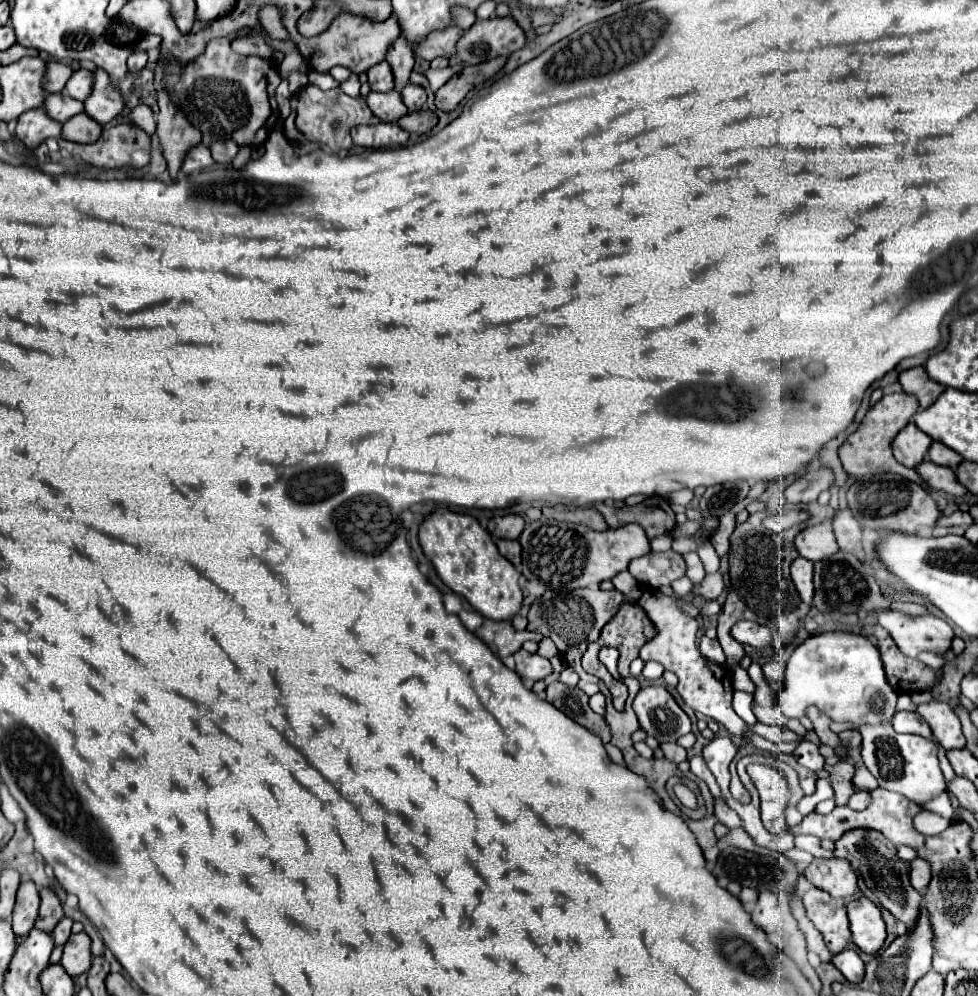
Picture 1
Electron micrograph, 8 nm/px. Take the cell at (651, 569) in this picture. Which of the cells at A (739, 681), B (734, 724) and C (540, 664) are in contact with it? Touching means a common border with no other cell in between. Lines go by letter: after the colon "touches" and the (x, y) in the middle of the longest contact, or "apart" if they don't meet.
A: apart
B: touches (651, 588)
C: apart

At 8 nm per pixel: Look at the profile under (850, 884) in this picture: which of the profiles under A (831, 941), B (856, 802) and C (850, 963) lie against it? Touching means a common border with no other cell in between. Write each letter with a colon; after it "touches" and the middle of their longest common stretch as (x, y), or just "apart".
A: touches (827, 892)
B: apart
C: apart

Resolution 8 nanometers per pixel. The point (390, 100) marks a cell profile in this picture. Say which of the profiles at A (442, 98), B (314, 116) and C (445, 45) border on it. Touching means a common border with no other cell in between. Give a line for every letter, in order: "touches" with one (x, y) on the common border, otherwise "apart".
A: apart
B: touches (371, 110)
C: apart

